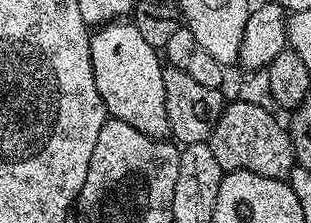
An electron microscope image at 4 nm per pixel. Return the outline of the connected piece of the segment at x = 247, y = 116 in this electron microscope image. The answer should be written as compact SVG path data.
M253 100L226 103L207 143L211 154L215 154L215 162L219 162L222 173L250 172L259 174L265 182L285 182L295 165L288 127L282 121L280 124L263 105L256 104Z

